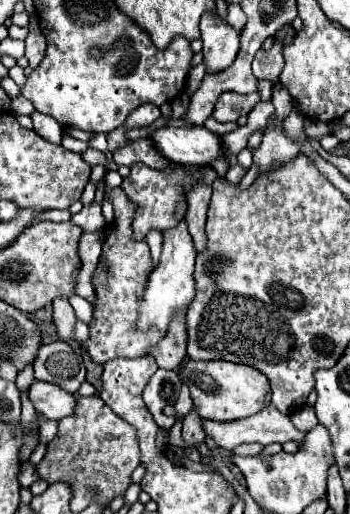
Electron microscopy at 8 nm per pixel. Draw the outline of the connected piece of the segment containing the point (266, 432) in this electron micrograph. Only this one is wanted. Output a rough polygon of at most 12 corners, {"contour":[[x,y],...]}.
{"contour":[[272,404],[234,422],[204,420],[222,448],[244,442],[304,444],[286,414]]}

